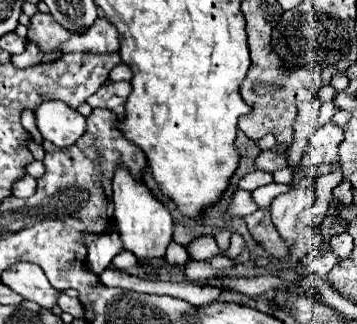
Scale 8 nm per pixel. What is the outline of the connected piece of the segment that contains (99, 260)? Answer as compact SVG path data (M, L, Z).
M111 222L109 228L105 228L105 232L101 232L101 234L83 232L81 238L87 248L87 268L95 274L109 268L111 260L123 250L121 248L121 234L117 232L115 222Z

